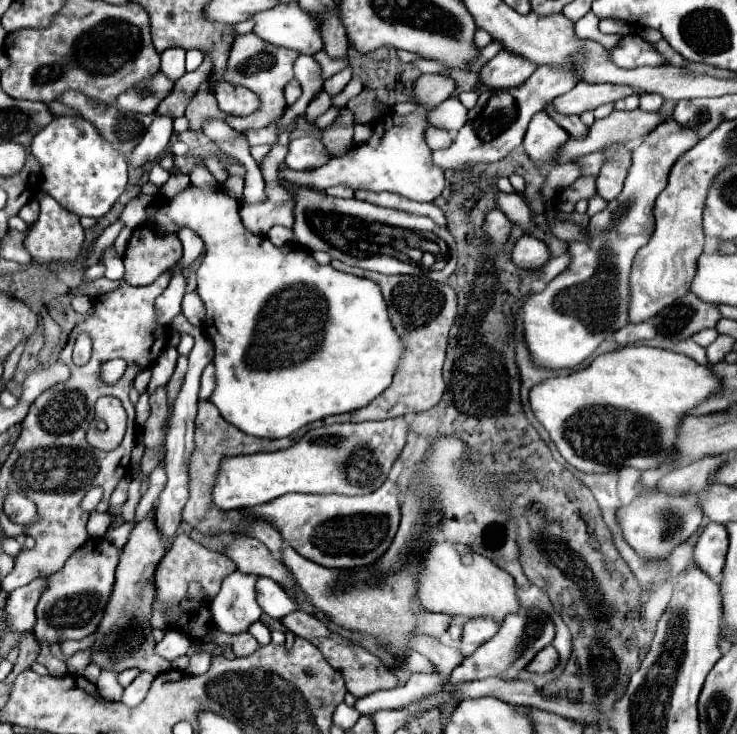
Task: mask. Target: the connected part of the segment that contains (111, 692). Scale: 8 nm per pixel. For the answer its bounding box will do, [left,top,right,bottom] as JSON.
[97,671,123,701]

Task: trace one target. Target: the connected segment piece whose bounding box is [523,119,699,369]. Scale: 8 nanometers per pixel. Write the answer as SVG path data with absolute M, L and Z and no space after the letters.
M669 119L657 125L655 131L651 131L643 143L633 151L633 163L629 169L629 175L625 179L625 187L619 193L617 199L613 199L601 213L595 213L589 219L587 225L587 239L585 241L573 241L569 245L571 263L569 267L557 275L541 293L533 293L525 305L523 305L523 325L525 325L525 341L529 347L529 353L537 365L549 367L549 369L569 369L579 363L583 363L601 341L609 339L617 329L629 323L629 301L631 301L631 289L629 289L629 275L635 253L649 241L653 233L653 205L657 195L665 189L669 171L673 163L683 155L687 149L691 149L699 141L699 133L693 127L679 125L677 121Z

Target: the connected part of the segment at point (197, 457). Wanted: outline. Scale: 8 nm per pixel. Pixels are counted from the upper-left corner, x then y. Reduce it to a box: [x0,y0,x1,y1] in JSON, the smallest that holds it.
[183,401,295,533]

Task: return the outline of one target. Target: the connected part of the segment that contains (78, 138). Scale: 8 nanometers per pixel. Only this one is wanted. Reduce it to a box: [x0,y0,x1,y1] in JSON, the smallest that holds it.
[29,115,127,217]

